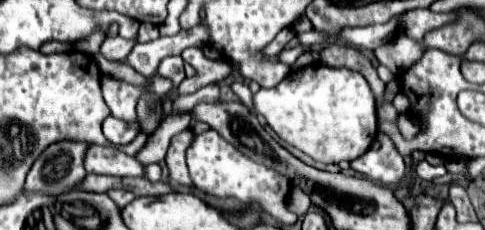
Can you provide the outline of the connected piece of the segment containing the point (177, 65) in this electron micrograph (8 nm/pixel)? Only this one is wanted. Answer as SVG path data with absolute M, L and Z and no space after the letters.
M170 56L164 58L156 70L158 75L173 75L173 83L178 87L180 82L186 77L184 71L184 60L180 56Z

